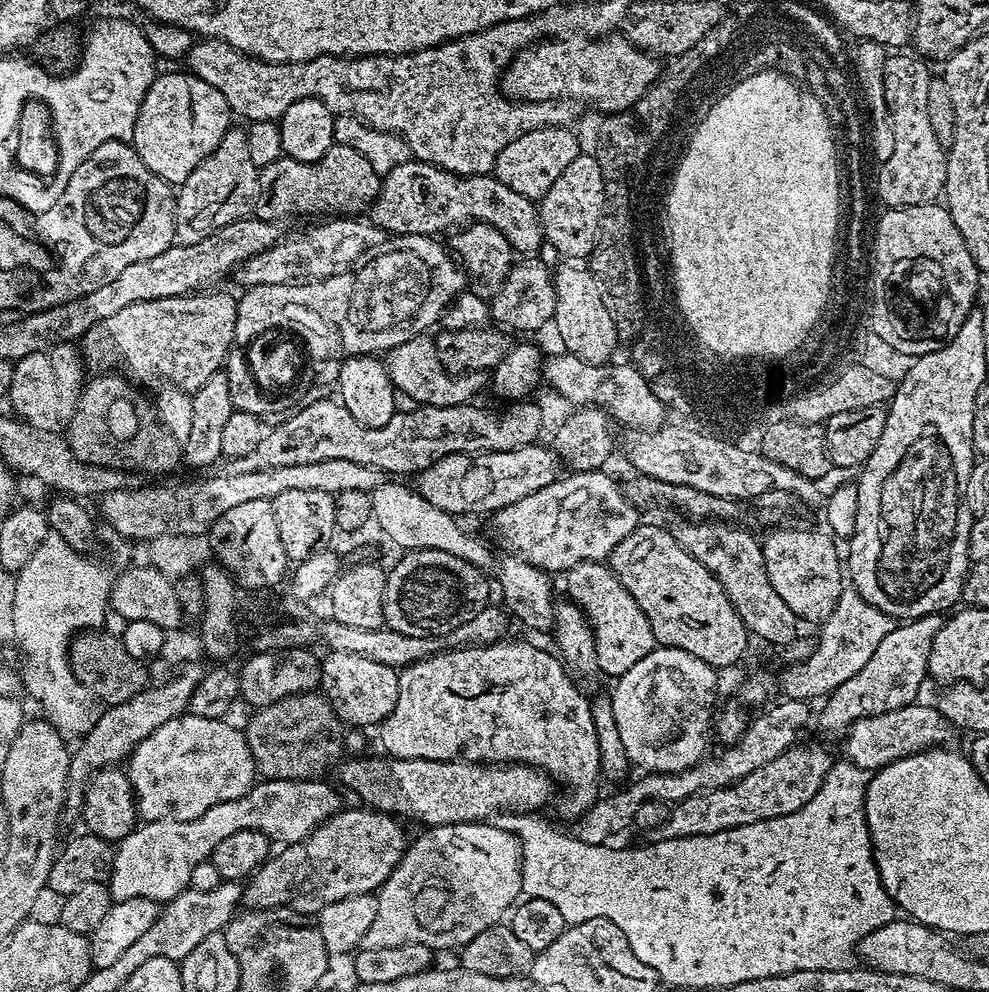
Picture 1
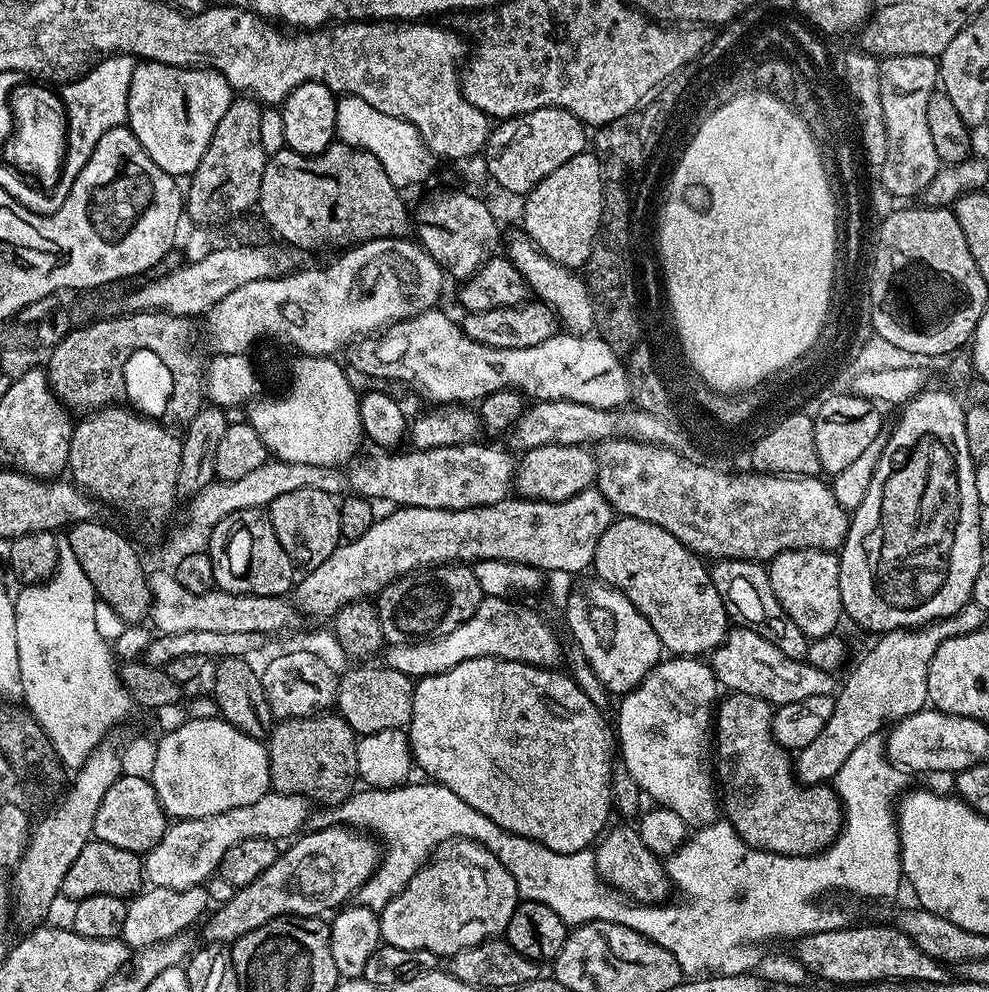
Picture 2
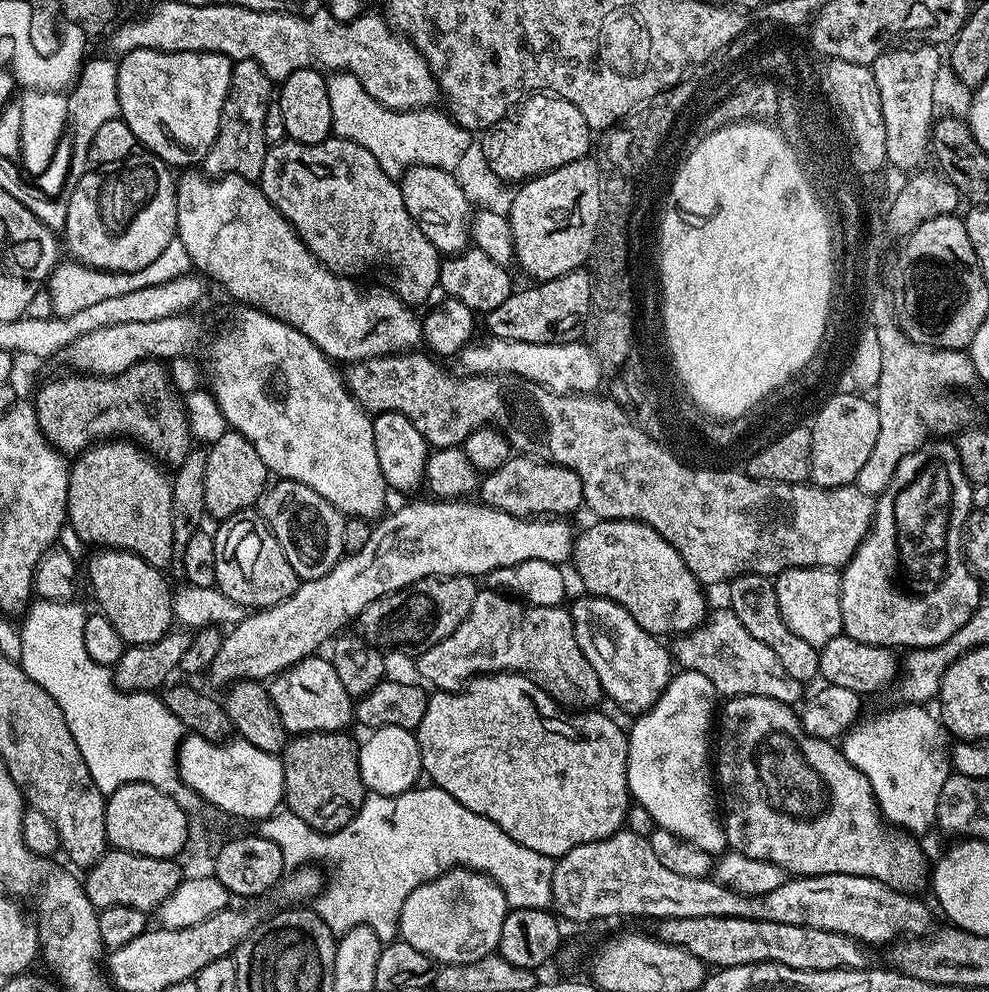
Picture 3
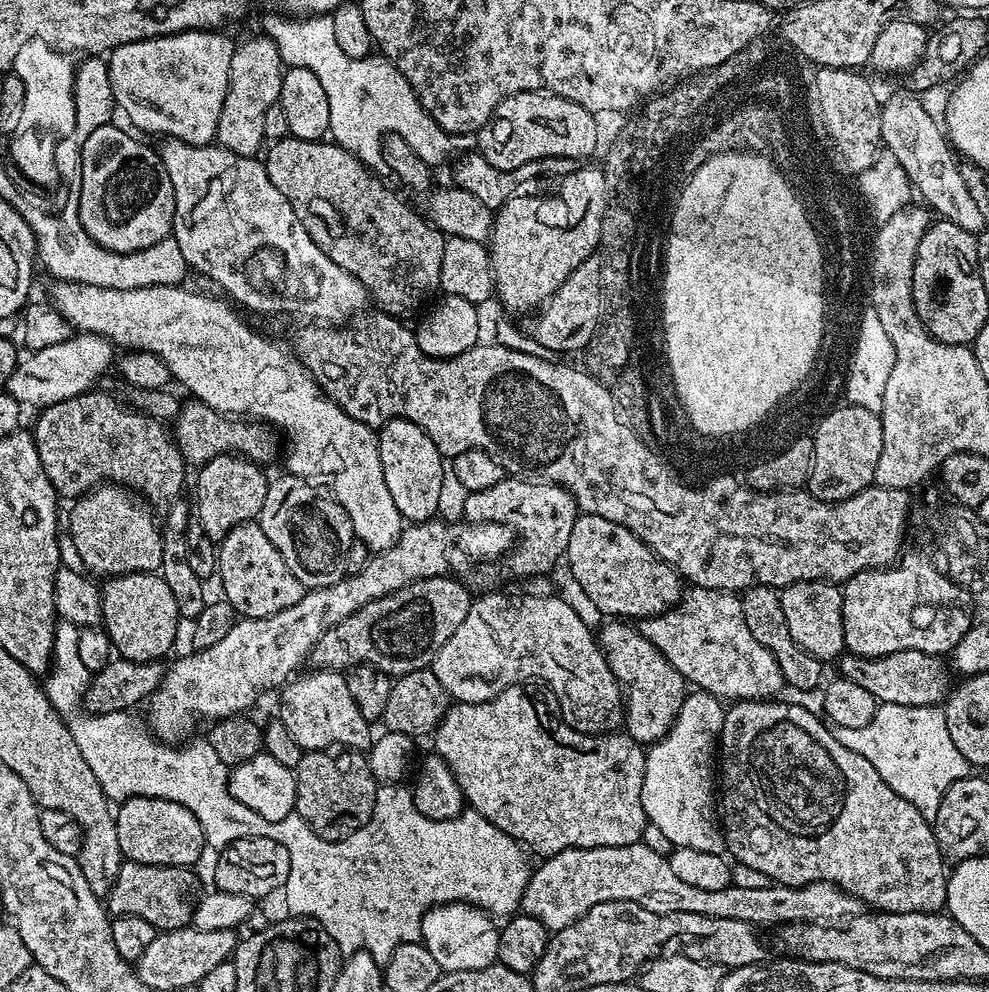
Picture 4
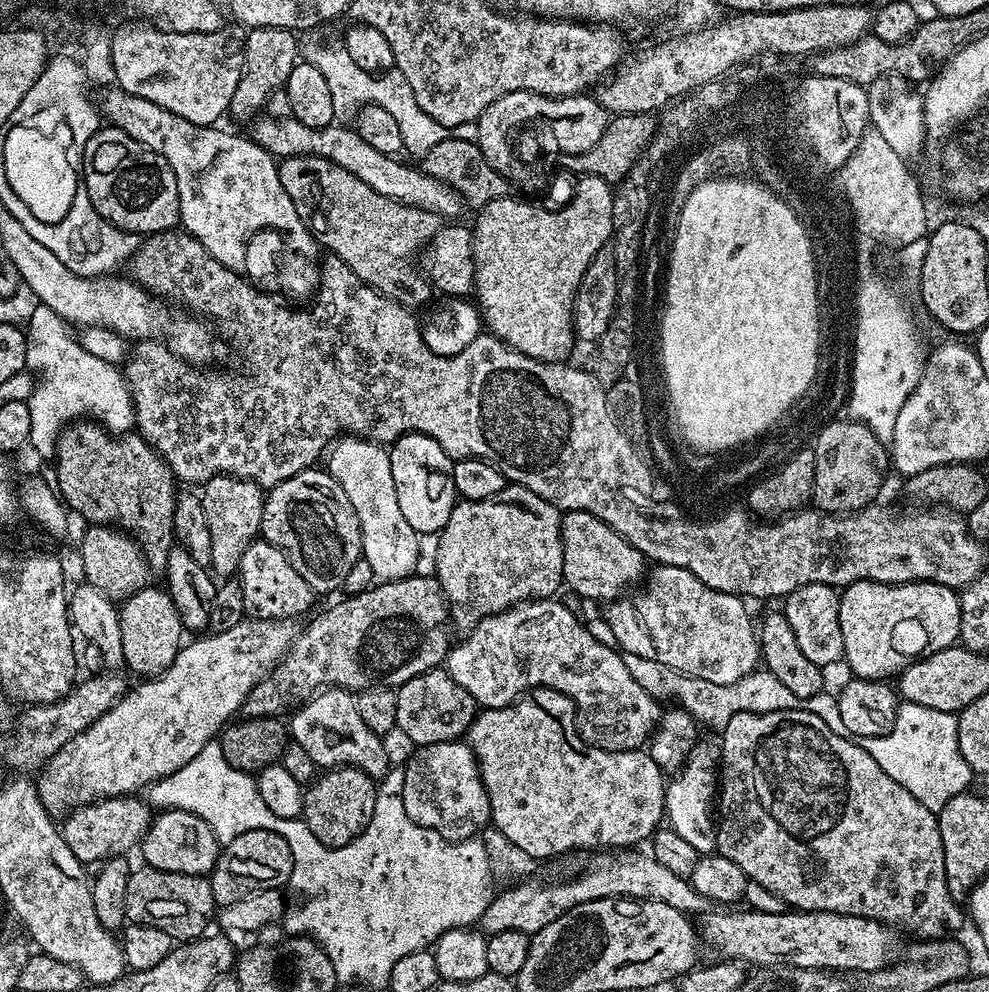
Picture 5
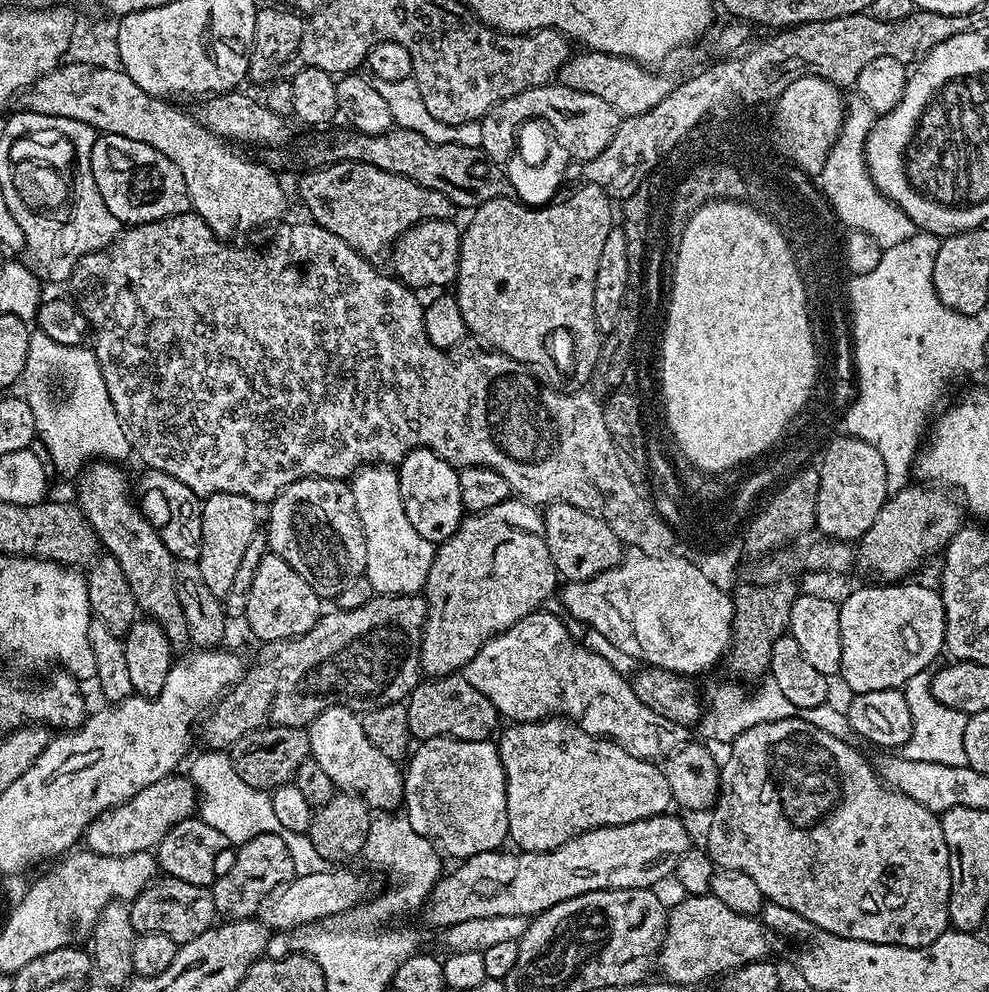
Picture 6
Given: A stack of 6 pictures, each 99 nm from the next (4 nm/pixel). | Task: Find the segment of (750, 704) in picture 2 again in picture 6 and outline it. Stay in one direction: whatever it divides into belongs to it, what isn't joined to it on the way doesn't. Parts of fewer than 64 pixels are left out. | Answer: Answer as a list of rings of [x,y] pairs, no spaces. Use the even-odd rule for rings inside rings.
[[[799,716],[750,726],[732,741],[728,750],[728,757],[722,760],[720,795],[710,812],[712,821],[708,824],[708,844],[706,843],[708,856],[717,869],[750,874],[758,890],[762,890],[765,901],[794,910],[806,922],[812,923],[815,929],[838,935],[842,939],[918,948],[930,946],[943,932],[949,930],[947,902],[950,899],[950,854],[946,850],[946,838],[942,834],[940,816],[937,813],[914,802],[914,798],[887,787],[874,764],[862,756],[858,749],[851,748],[844,738],[822,730],[816,724],[808,724]]]

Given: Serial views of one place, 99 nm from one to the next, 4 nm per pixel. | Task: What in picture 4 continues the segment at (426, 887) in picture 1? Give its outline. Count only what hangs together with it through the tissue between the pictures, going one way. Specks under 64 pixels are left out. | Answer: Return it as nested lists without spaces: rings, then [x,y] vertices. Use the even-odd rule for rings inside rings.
[[[437,904],[435,908],[428,909],[428,913],[420,919],[420,940],[434,954],[441,972],[453,972],[454,970],[482,970],[482,966],[490,966],[497,963],[498,938],[500,928],[497,921],[489,916],[481,908],[475,908],[472,904]]]

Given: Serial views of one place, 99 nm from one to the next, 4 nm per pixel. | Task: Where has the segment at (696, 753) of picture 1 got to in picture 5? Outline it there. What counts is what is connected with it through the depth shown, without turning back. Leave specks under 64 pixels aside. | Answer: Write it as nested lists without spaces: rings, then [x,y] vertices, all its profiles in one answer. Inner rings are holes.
[[[697,739],[692,752],[679,769],[667,781],[664,789],[664,811],[667,823],[679,837],[701,854],[716,852],[716,824],[714,823],[714,801],[718,796],[718,765],[720,764],[720,745],[714,739]]]

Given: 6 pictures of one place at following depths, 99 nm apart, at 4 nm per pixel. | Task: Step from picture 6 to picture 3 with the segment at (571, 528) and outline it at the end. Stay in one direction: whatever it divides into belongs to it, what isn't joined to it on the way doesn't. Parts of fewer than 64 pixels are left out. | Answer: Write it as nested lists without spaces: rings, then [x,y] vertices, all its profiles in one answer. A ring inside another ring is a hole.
[[[597,519],[584,533],[577,535],[570,557],[576,563],[576,572],[584,583],[583,591],[593,596],[601,596],[618,606],[622,606],[632,615],[634,622],[642,626],[651,636],[657,638],[675,638],[685,632],[699,628],[709,615],[710,607],[704,601],[705,589],[698,578],[682,562],[678,550],[650,526],[637,520],[602,520]]]

